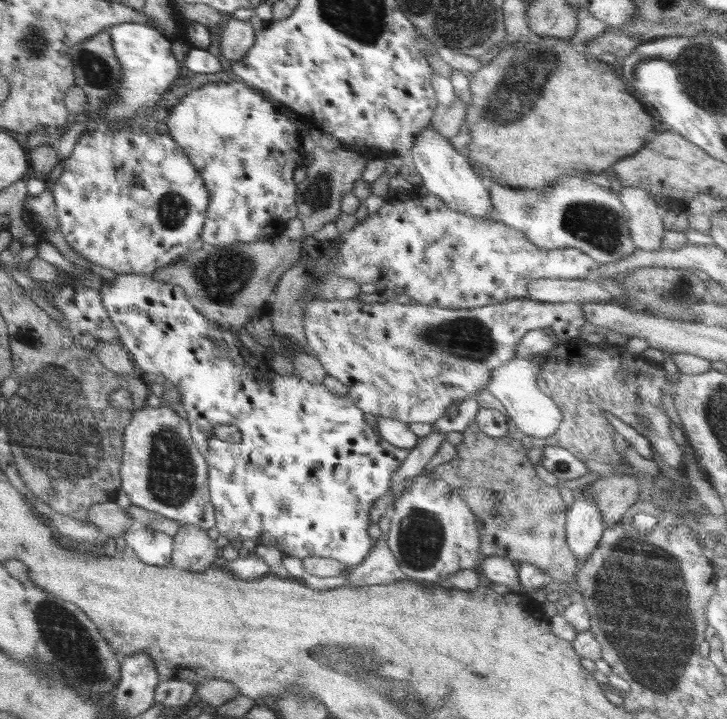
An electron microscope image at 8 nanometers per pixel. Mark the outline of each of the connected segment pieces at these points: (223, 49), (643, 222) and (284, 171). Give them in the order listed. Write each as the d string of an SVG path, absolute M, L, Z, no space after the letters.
M232 17L225 25L226 28L220 35L218 48L220 48L220 55L228 59L230 63L234 63L242 59L250 50L256 40L256 34L248 20L238 20Z
M626 186L619 193L619 200L628 214L628 230L638 249L658 251L662 249L664 225L661 209L651 195L638 188Z
M234 79L228 83L210 82L180 98L168 112L166 124L210 193L202 229L204 242L226 247L271 239L283 234L286 222L298 216L294 170L304 166L306 155L299 139L300 130L263 93Z

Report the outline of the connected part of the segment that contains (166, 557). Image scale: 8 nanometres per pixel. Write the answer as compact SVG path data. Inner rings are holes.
M136 526L130 528L130 530L126 530L122 537L126 540L126 547L131 548L143 563L162 567L163 564L171 560L174 540L168 534L165 534L165 532Z

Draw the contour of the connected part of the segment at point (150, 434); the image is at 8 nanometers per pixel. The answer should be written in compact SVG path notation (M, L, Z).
M146 406L144 409L134 412L133 418L128 424L128 427L123 431L123 462L120 468L120 484L121 489L127 494L130 502L134 506L142 507L143 509L157 512L162 516L172 518L172 520L180 521L184 525L196 525L202 530L208 531L209 528L215 526L215 510L212 506L210 491L208 486L209 467L205 462L205 458L200 454L198 448L193 444L191 438L191 427L189 422L179 416L173 409L167 406L160 406L159 408L151 408Z

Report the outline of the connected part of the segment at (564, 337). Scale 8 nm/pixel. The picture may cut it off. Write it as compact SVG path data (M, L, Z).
M322 298L312 299L308 303L308 307L303 313L303 326L305 332L305 339L309 346L309 351L320 361L324 366L327 374L340 380L346 388L348 388L347 397L355 403L357 408L360 408L364 414L369 413L374 416L393 419L396 421L404 422L406 425L413 424L414 422L426 423L432 425L446 415L447 410L452 408L454 404L463 402L466 398L471 398L472 395L477 395L481 390L485 390L488 381L492 380L492 370L495 367L502 366L514 356L514 348L520 342L523 334L530 330L544 327L552 327L553 333L556 334L559 344L562 345L566 342L572 342L580 337L580 330L586 324L584 313L582 313L584 303L580 301L572 302L538 302L522 299L512 299L498 304L491 304L490 306L480 306L470 309L449 309L448 307L425 305L416 302L410 304L399 304L394 299L387 298L384 302L379 303L364 303L358 298L356 299L334 299L326 300Z

